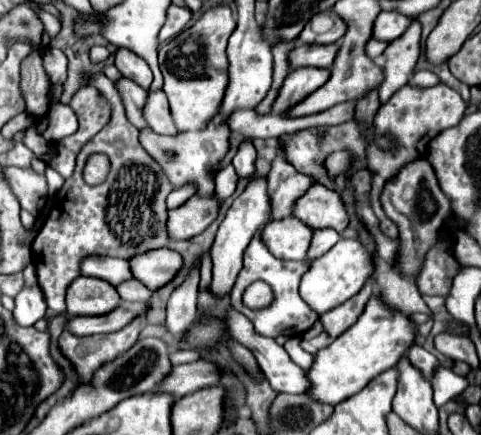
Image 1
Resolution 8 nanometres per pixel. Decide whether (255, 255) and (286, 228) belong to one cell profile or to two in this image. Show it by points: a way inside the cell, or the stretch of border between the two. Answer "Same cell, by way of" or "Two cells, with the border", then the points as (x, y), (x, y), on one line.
Two cells, with the border (260, 231), (260, 236), (263, 240), (263, 243), (268, 247), (268, 250), (276, 258), (287, 261), (306, 261)

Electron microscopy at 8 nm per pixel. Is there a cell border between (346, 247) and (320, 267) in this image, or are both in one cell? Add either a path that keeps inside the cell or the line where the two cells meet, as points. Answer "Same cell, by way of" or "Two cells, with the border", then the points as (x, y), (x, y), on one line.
Same cell, by way of (335, 264)

